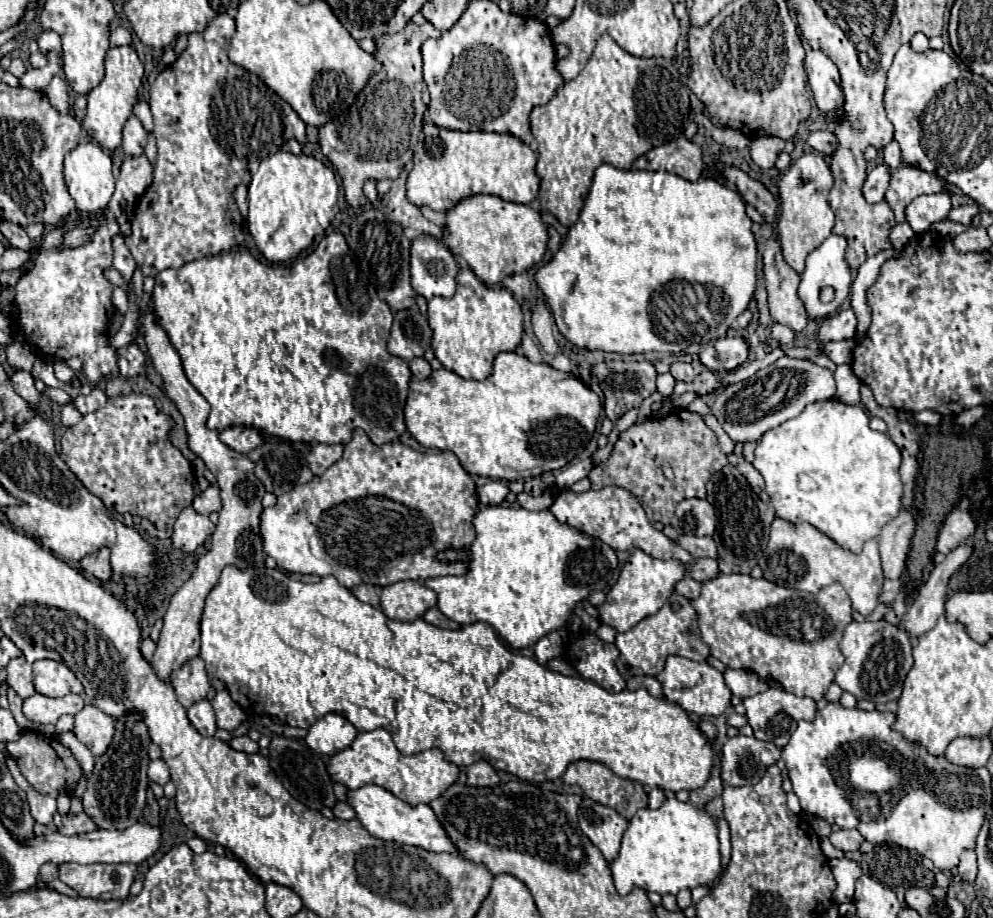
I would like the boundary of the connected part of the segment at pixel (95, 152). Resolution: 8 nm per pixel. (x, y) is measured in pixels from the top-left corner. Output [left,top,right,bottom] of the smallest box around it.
[64,142,114,214]

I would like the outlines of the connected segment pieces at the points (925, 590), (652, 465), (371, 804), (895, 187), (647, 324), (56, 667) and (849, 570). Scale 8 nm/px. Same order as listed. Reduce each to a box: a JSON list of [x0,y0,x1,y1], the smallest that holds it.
[[900,538,974,636],[588,408,728,525],[346,784,456,854],[886,164,948,222],[536,164,758,354],[32,660,84,698],[760,518,884,616]]

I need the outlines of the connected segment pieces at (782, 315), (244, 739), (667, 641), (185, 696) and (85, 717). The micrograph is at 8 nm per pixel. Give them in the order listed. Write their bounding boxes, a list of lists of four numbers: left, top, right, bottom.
[[764,236,806,332],[230,736,260,754],[616,594,710,678],[172,656,210,708],[72,704,114,756]]

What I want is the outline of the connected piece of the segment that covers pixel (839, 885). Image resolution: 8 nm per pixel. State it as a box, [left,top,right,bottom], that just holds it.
[830,858,862,902]

